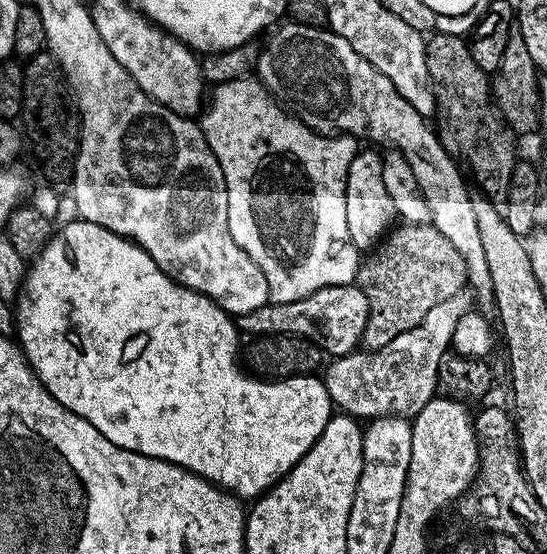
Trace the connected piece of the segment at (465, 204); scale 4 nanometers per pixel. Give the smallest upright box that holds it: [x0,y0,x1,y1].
[254,21,493,304]

